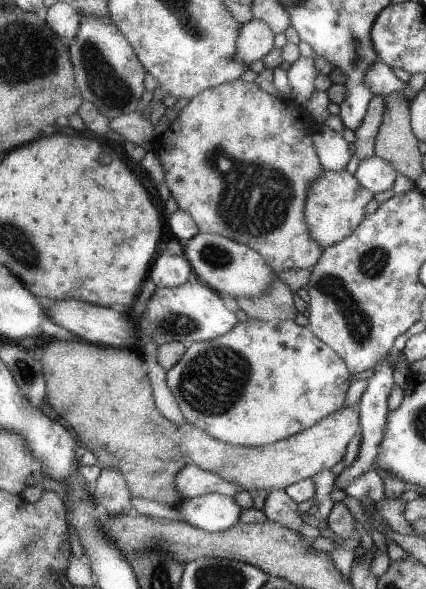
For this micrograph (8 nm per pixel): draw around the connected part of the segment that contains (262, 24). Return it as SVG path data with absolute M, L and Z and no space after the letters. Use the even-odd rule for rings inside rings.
M261 19L249 21L241 29L236 59L248 66L256 60L263 60L275 48L276 36L268 22Z

